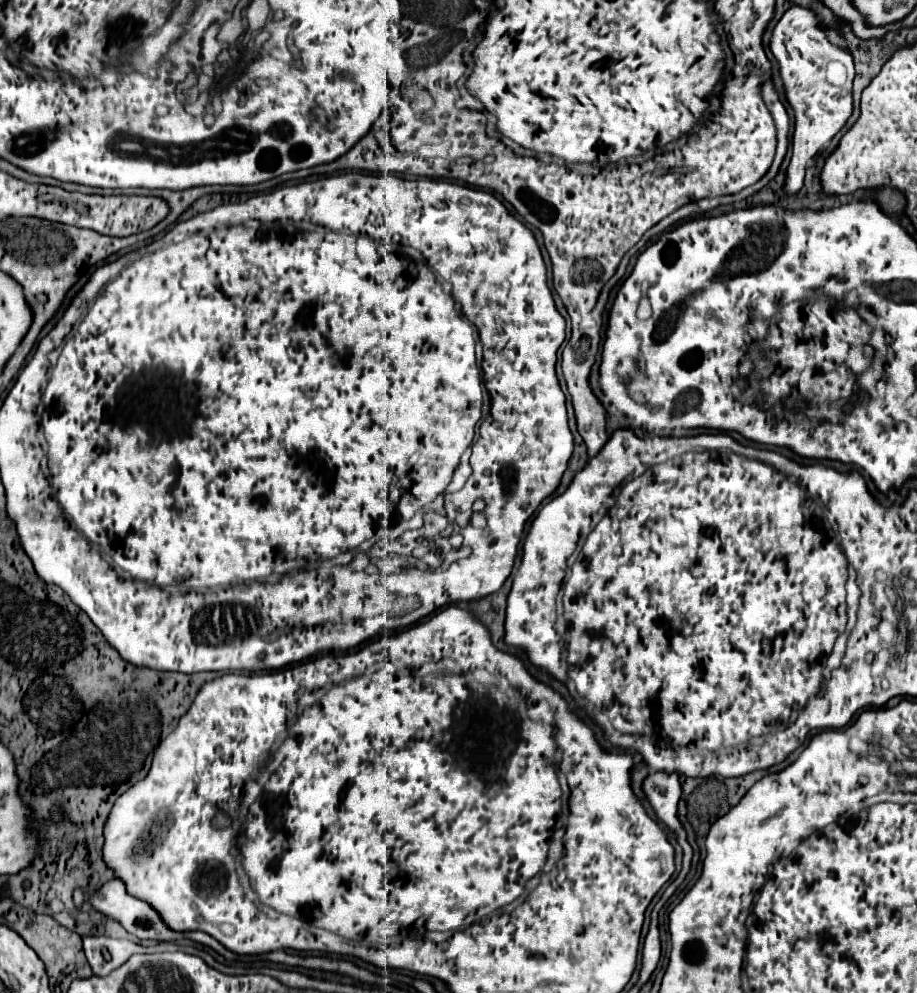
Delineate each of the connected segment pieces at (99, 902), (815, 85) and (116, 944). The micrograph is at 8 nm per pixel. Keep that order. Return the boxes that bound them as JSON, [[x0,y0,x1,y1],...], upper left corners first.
[[92,878,228,956],[770,6,854,196],[82,936,144,976]]

